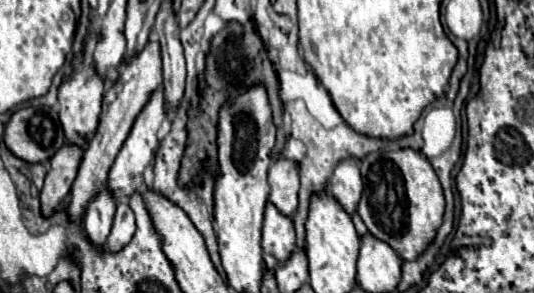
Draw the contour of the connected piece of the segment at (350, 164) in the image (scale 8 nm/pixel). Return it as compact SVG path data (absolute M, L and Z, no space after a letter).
M353 158L343 160L335 168L335 174L333 174L327 190L349 216L353 212L357 212L357 206L359 206L359 200L361 200L361 192L363 192L363 180L361 180L357 162Z

